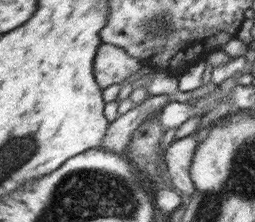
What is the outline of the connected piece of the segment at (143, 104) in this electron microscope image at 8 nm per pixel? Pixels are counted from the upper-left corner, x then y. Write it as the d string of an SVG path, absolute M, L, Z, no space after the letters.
M158 94L148 96L146 99L141 100L140 103L134 104L126 113L110 123L110 128L106 130L105 140L102 140L102 144L98 145L97 148L121 153L140 121L144 117L154 114L156 109L164 108L164 105L168 102L170 102L170 96Z

